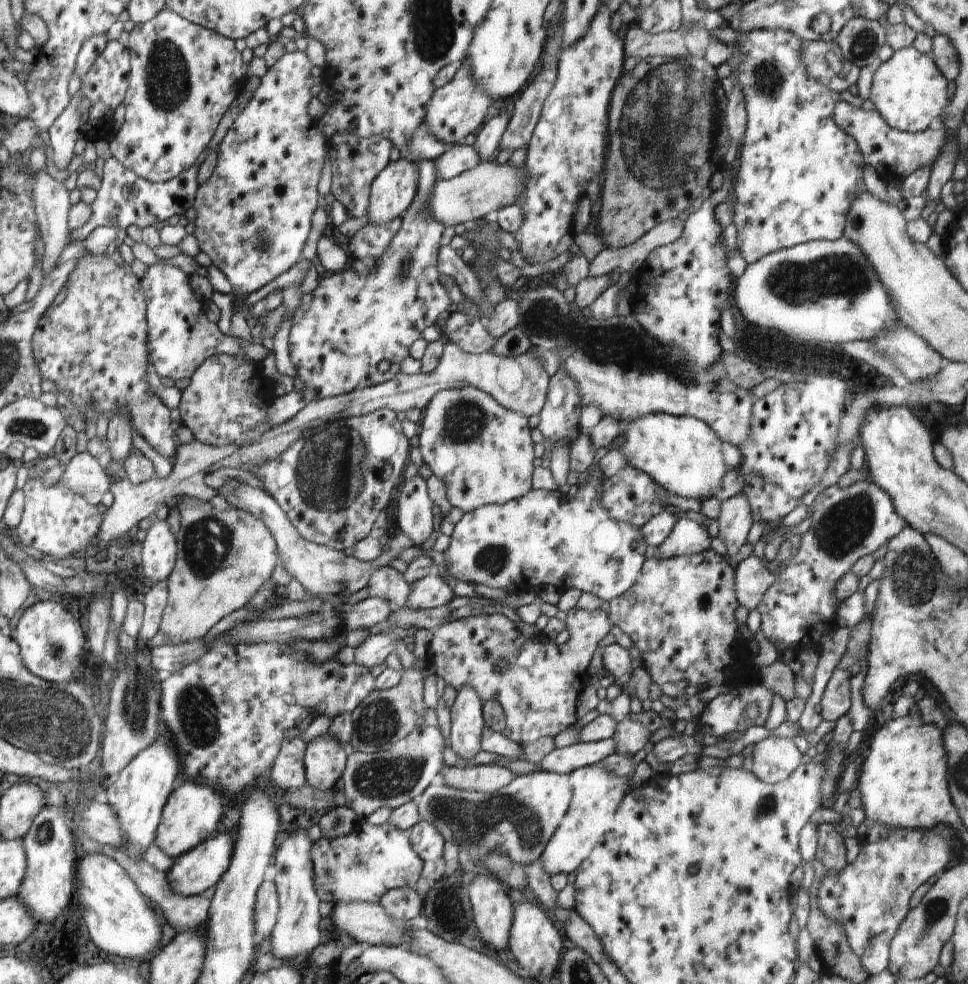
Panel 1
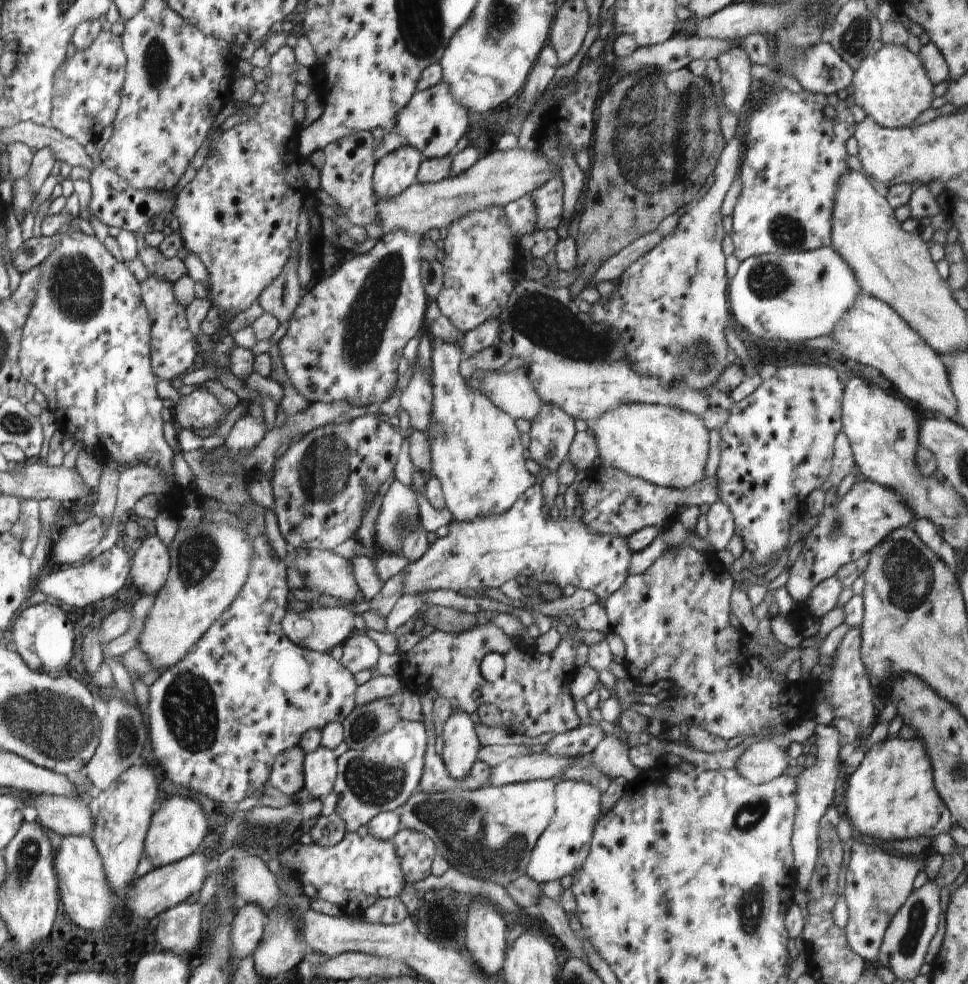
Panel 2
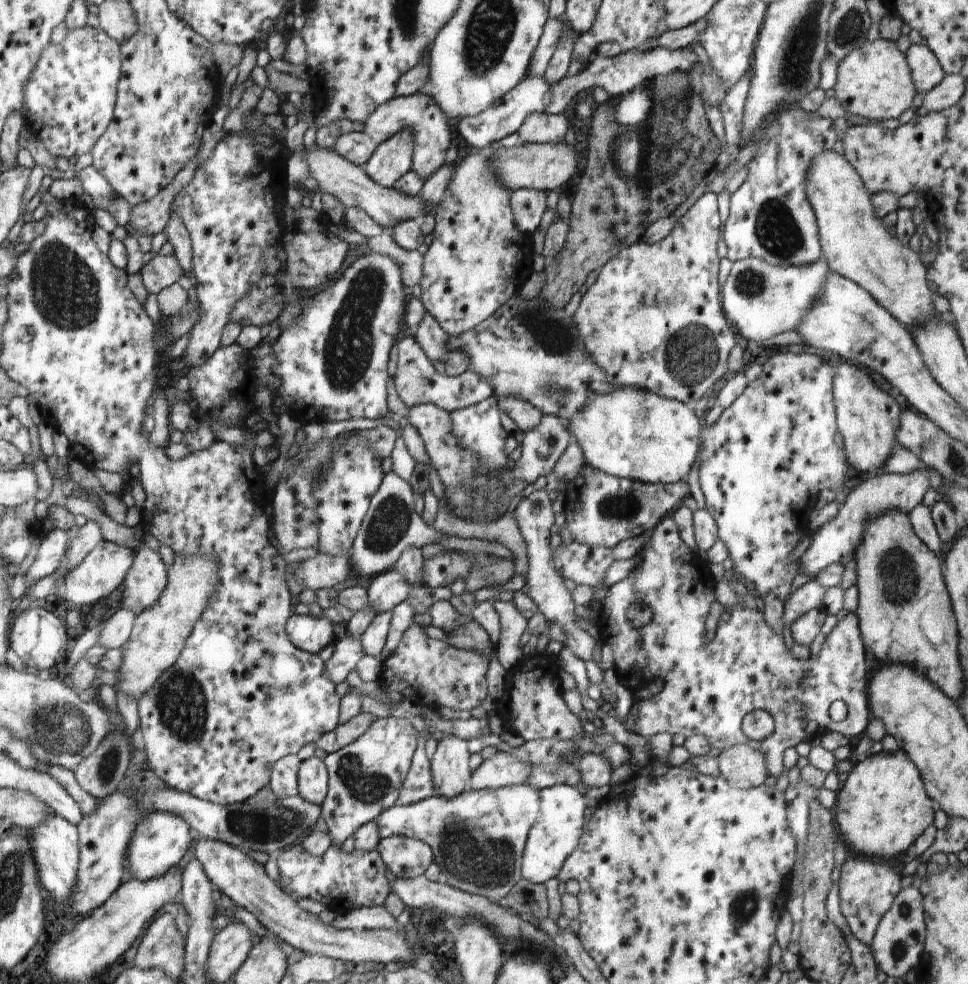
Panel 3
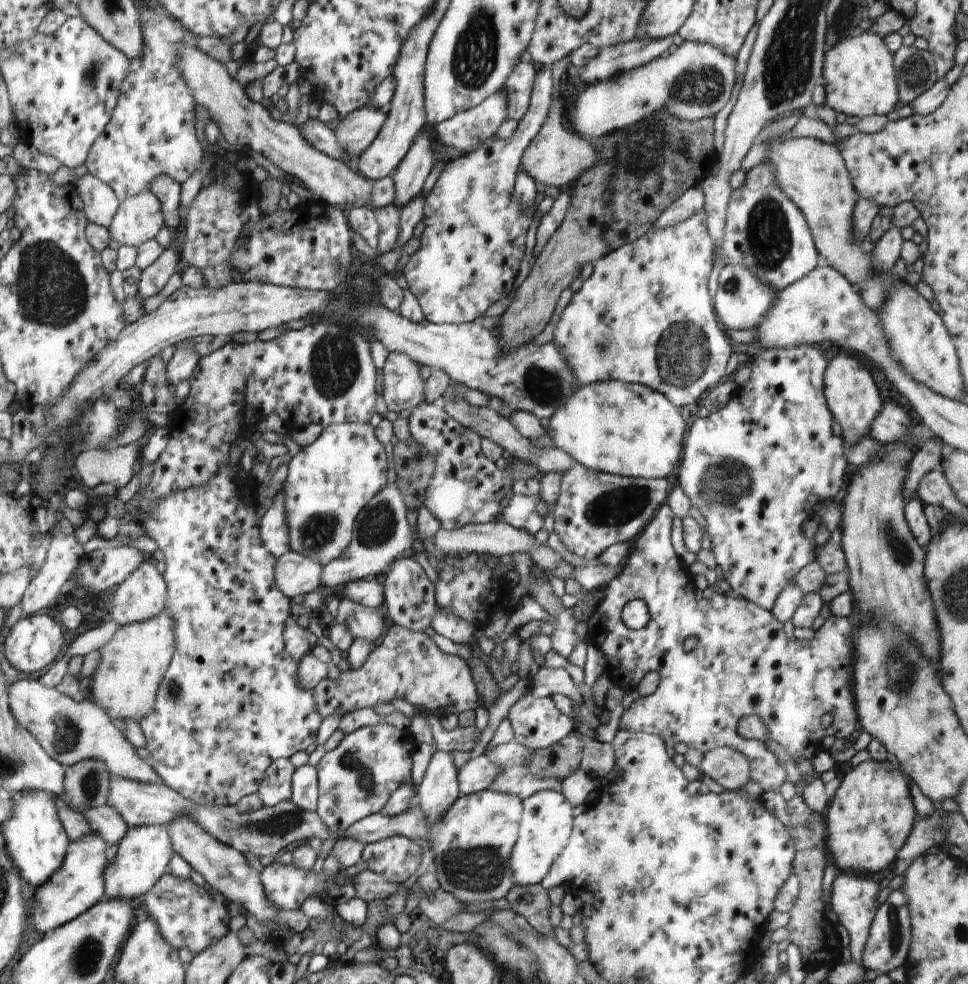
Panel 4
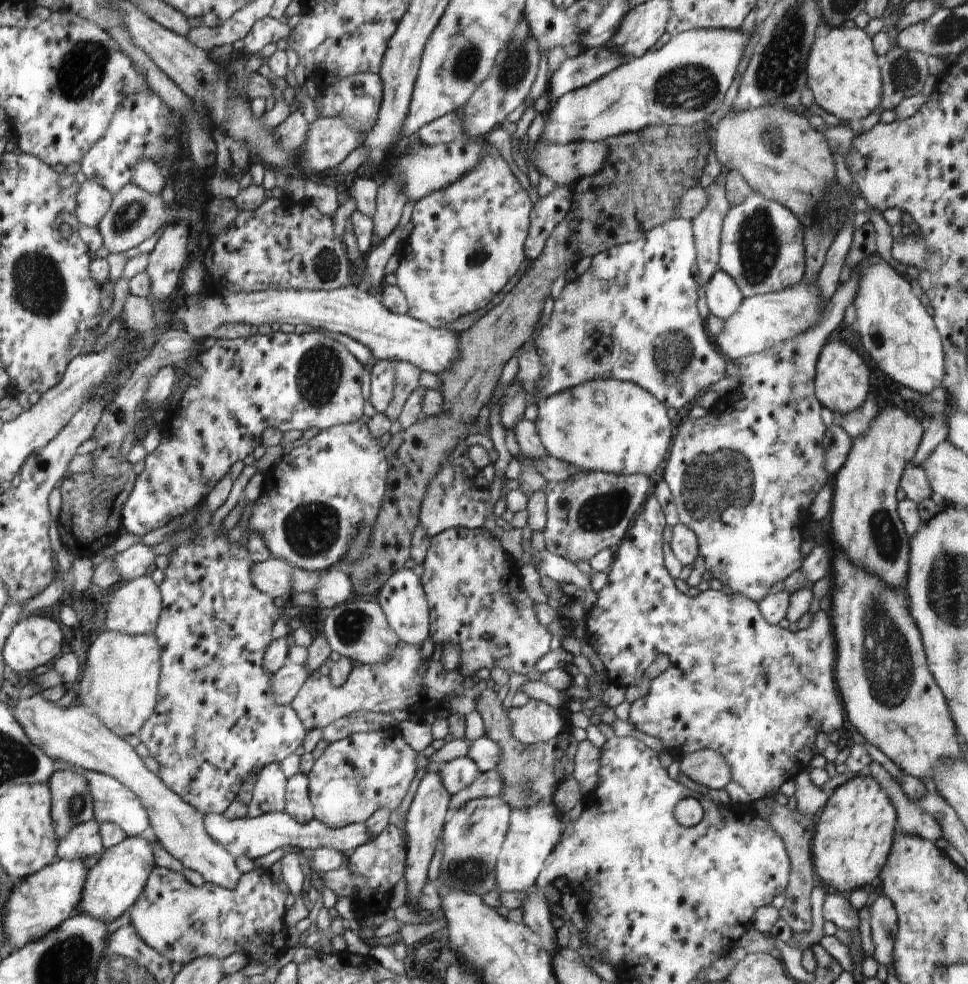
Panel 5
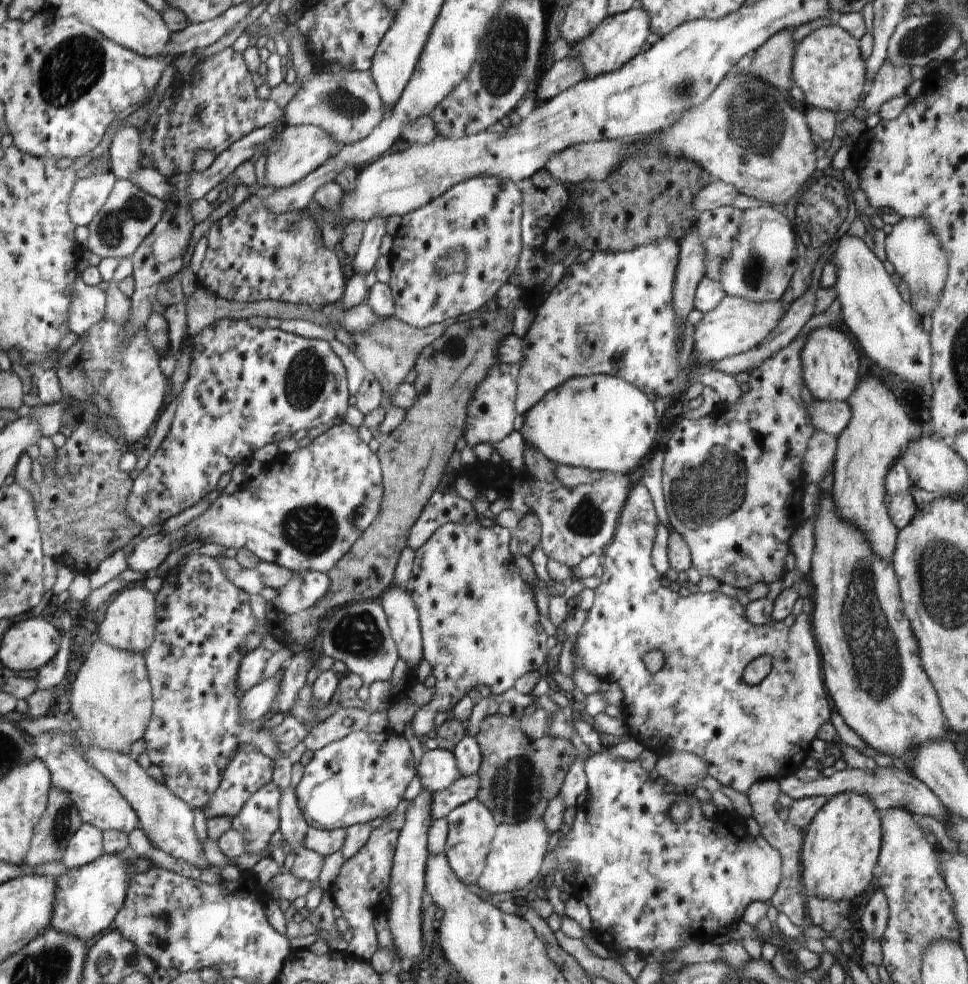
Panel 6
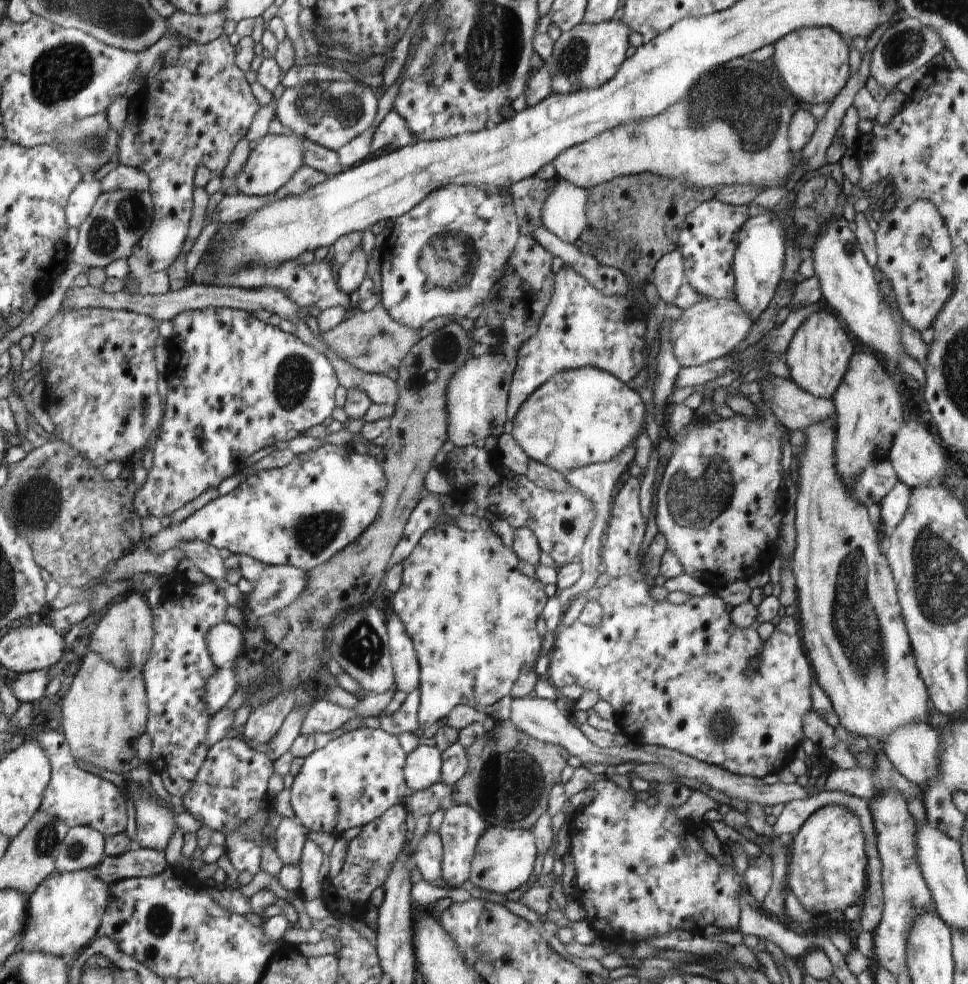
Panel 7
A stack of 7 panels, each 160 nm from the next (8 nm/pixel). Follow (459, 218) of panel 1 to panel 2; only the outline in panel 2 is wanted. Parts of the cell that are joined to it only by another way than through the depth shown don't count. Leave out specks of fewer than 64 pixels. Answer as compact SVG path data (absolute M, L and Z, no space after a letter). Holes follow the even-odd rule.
M515 147L506 151L494 150L478 159L468 170L455 177L446 177L437 183L412 184L410 188L392 198L378 197L375 202L377 218L381 222L382 235L402 231L406 234L424 235L431 228L448 228L462 215L489 206L504 208L521 196L545 185L557 168L535 149Z

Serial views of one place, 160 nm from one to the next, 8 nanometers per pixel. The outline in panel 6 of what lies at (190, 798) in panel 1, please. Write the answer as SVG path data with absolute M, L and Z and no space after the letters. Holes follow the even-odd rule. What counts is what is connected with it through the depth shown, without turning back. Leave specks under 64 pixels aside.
M104 853L101 857L93 860L80 868L71 868L55 878L55 905L51 912L51 929L60 931L62 934L71 934L81 941L90 940L95 934L104 932L110 928L114 921L115 914L123 906L126 900L127 890L130 888L132 870L131 864L121 860L119 855L107 855Z

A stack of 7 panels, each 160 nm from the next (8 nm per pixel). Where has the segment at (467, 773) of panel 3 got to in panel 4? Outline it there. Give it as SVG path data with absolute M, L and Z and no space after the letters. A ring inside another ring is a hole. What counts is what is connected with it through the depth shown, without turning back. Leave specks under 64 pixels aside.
M435 751L422 782L416 788L420 798L419 809L432 830L433 824L447 813L461 794L457 774L458 769L454 766L451 752Z

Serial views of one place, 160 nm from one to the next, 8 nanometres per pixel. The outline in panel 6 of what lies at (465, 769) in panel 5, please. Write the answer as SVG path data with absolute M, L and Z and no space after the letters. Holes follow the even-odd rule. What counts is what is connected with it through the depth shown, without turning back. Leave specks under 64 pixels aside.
M433 749L425 752L416 766L423 789L431 793L446 790L450 784L461 777L452 751Z

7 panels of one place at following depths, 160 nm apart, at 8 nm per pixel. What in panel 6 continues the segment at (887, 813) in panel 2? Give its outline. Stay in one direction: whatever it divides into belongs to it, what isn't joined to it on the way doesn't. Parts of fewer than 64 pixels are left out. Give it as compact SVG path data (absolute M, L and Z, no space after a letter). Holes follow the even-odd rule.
M842 793L836 795L835 797L830 797L828 802L820 807L820 810L817 811L815 817L811 820L811 823L808 825L808 828L804 831L803 843L801 848L801 884L804 888L804 892L810 896L818 897L819 899L828 899L830 901L837 902L839 900L849 900L852 901L856 896L860 896L868 884L872 882L872 878L877 874L877 869L875 864L878 862L877 858L879 857L881 838L882 838L882 829L881 829L881 816L882 812L875 808L872 804L872 801L864 795L858 793Z

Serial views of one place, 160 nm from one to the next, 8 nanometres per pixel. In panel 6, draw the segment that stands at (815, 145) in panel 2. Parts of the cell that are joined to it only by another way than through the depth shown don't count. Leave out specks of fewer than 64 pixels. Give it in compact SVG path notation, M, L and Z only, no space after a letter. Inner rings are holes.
M768 204L743 211L735 245L720 272L719 283L725 294L754 302L778 301L797 267L795 236L786 214Z

